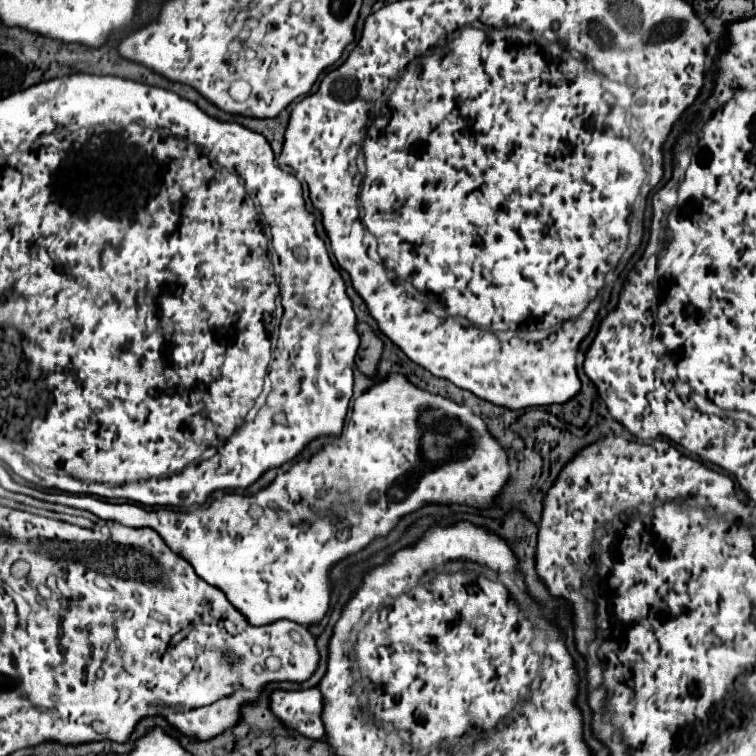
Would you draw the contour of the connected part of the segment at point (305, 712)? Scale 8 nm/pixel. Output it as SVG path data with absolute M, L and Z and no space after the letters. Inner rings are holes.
M317 688L273 690L269 708L287 728L301 736L321 740L325 730L321 724L321 692Z

